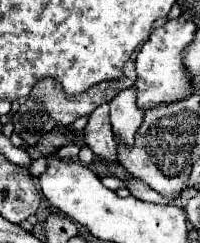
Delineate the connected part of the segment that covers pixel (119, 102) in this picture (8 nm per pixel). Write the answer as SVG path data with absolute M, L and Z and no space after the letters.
M133 87L121 91L111 103L111 125L113 125L113 133L119 139L125 139L127 143L133 143L135 131L141 125L143 113L137 105L135 105L135 95L133 95Z

